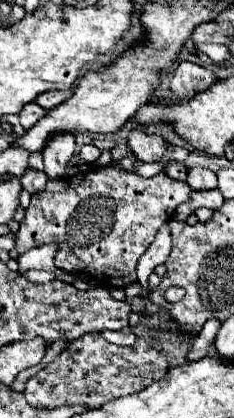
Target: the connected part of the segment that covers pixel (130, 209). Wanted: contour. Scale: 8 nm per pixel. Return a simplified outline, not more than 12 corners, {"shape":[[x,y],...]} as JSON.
{"shape":[[116,167],[32,195],[18,255],[122,289],[184,181]]}

